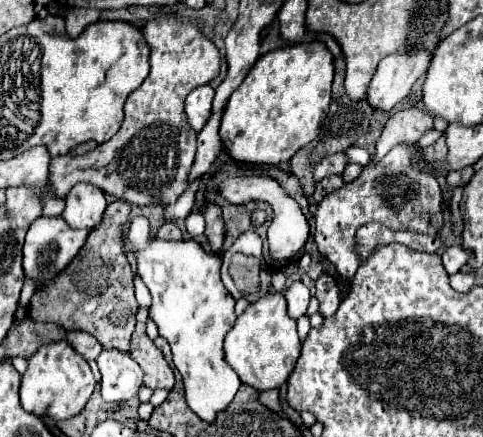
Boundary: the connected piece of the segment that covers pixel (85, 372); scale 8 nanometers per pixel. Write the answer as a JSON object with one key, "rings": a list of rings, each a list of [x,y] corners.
{"rings":[[[54,341],[42,345],[28,359],[28,369],[22,375],[20,401],[22,407],[34,415],[50,415],[52,419],[62,421],[70,419],[72,415],[78,415],[84,409],[94,387],[96,381],[88,361],[68,341]]]}

